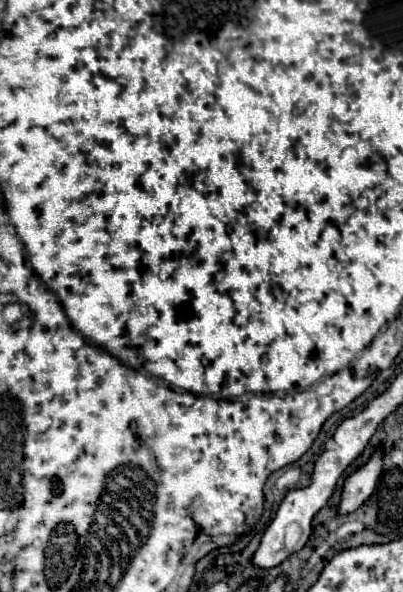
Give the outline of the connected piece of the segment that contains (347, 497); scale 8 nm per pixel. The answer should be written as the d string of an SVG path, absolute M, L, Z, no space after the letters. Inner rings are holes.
M375 453L369 459L369 463L351 473L349 479L345 481L339 513L351 513L359 509L369 499L369 493L373 493L373 485L377 483L379 473L381 473L381 453Z

